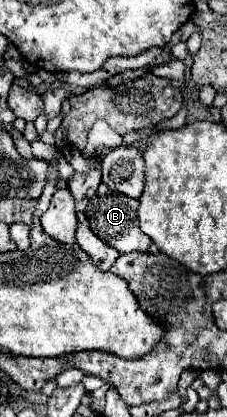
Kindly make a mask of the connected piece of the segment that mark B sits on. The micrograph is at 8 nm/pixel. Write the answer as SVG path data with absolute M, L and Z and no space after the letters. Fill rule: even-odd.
M100 183L96 195L86 205L86 217L90 221L90 229L110 247L114 247L118 253L130 253L130 251L148 251L152 245L152 239L144 235L138 227L138 201L130 199L122 193L110 191L104 183Z

